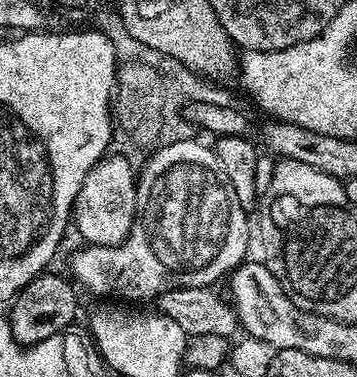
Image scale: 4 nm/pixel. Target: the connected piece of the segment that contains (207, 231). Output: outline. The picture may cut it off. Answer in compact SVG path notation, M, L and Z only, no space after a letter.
M187 137L181 139L179 143L173 143L167 147L157 148L153 152L154 155L146 164L143 165L142 171L137 176L138 185L138 213L137 218L140 220L135 222L134 227L130 230L128 236L123 243L117 247L95 247L93 245L83 246L83 251L78 251L71 261L70 267L74 270L73 278L79 284L83 283L88 290L94 294L94 297L114 297L117 296L122 301L144 301L140 299L155 300L159 295L166 291L175 291L176 289L184 289L185 287L210 287L214 285L217 279L225 280L227 276L233 272L235 267L242 266L247 258L246 246L250 243L250 227L246 224L247 208L240 205L240 201L236 201L236 193L232 193L232 185L228 181L228 173L224 173L224 169L220 169L220 161L216 157L216 153L206 144L193 143L193 138Z

